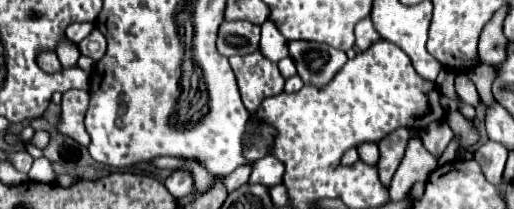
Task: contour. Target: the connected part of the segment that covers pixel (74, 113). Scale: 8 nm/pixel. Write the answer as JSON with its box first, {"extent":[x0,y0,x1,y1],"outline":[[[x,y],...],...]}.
{"extent":[58,90,90,146],"outline":[[[70,90],[62,96],[62,122],[58,130],[82,146],[88,146],[90,138],[84,128],[84,116],[88,110],[88,90]]]}

